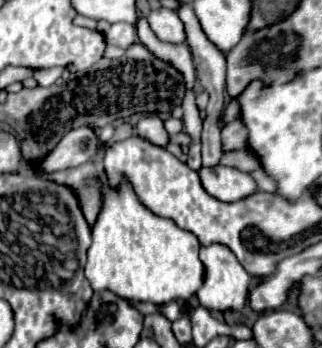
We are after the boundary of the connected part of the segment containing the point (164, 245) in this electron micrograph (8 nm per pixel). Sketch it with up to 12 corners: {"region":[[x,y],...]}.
{"region":[[110,186],[84,268],[124,300],[188,300],[198,238]]}

